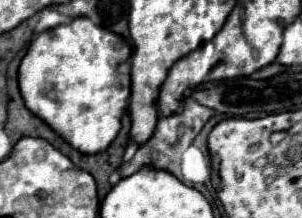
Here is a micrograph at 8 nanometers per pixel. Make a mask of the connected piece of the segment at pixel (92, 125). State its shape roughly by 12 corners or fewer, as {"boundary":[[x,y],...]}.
{"boundary":[[79,16],[19,64],[25,106],[83,154],[129,104],[129,44]]}

